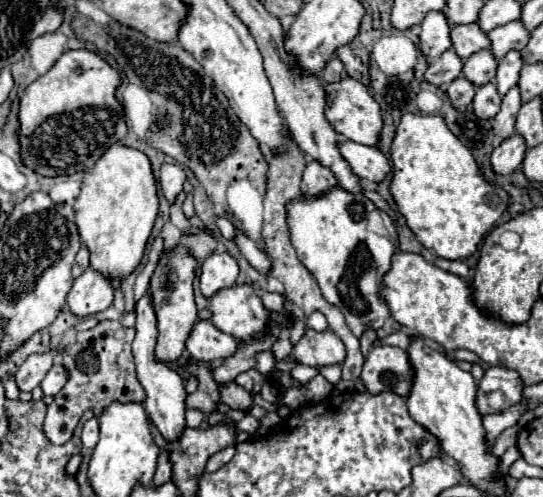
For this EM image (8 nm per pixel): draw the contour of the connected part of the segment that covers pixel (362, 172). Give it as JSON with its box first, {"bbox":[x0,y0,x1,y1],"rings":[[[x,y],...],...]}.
{"bbox":[339,142,391,182],"rings":[[[341,142],[339,144],[339,150],[341,150],[341,156],[349,162],[351,170],[359,176],[359,178],[365,178],[369,182],[383,182],[387,178],[387,174],[391,172],[391,164],[389,160],[381,154],[379,148],[373,148],[373,146],[363,146],[363,144],[357,144],[357,142]]]}

